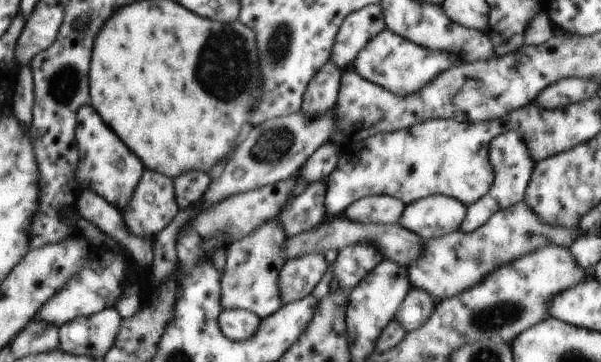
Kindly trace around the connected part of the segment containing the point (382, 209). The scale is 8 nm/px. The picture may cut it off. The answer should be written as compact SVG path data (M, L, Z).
M368 195L346 207L343 215L355 223L385 226L398 223L405 206L390 195Z

